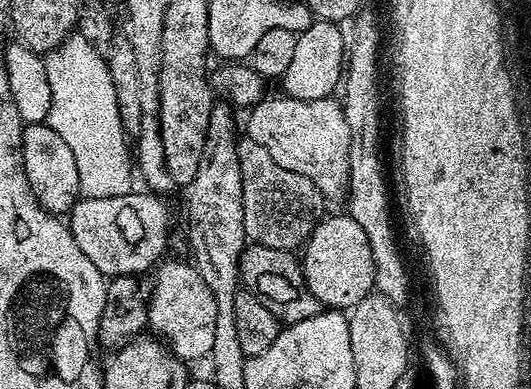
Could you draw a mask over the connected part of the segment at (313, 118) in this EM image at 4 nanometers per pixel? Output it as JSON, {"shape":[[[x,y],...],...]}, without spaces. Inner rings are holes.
{"shape":[[[286,96],[278,97],[264,97],[262,101],[250,107],[251,119],[247,122],[246,137],[250,141],[261,144],[261,148],[265,148],[265,152],[269,152],[269,156],[273,156],[277,164],[281,164],[281,168],[289,168],[289,172],[297,172],[313,180],[313,184],[317,184],[324,199],[339,197],[342,199],[349,190],[349,148],[351,147],[351,133],[342,105],[334,97],[308,102]]]}

